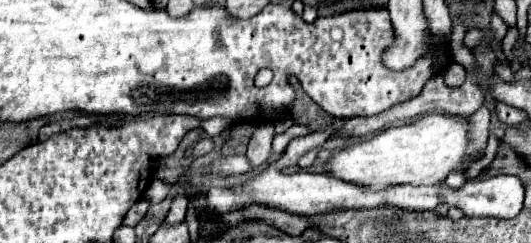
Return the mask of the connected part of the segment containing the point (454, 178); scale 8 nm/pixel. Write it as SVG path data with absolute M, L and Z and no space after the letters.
M462 167L462 169L452 171L446 178L446 185L452 187L452 189L459 189L466 182L465 173L467 170L467 167Z

